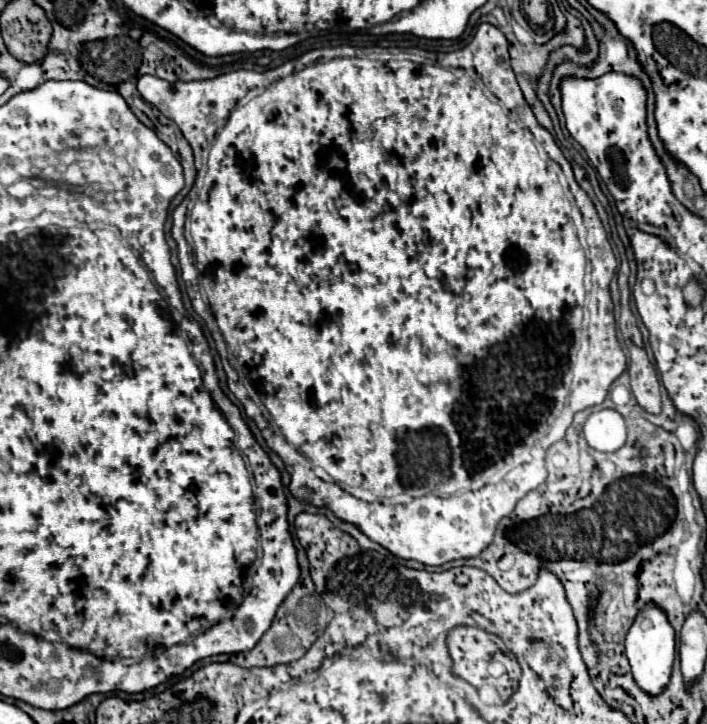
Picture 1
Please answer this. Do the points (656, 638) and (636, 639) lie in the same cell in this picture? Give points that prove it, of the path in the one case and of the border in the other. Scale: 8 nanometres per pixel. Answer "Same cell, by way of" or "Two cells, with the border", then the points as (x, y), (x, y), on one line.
Same cell, by way of (646, 642)

